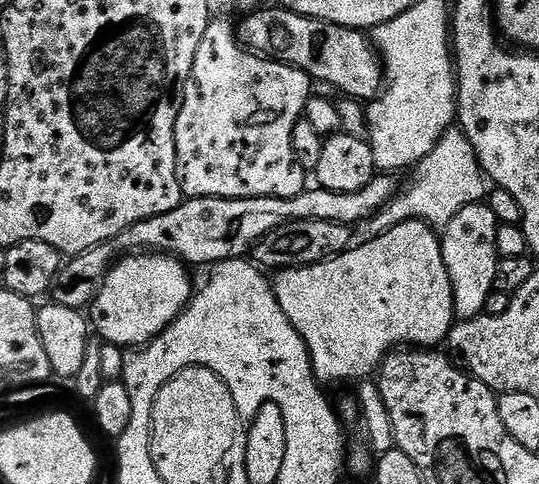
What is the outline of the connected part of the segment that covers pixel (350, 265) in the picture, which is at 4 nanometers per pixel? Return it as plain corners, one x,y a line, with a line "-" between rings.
420,219
403,221
379,237
350,246
334,259
324,259
322,263
306,267
286,267
276,272
275,278
271,286
279,309
287,313
287,321
291,321
299,337
303,337
313,374
325,385
337,378
361,381
372,376
369,374
380,368
385,356
402,345
436,348
436,343
444,344
448,340
455,322
451,277
443,261
438,232

